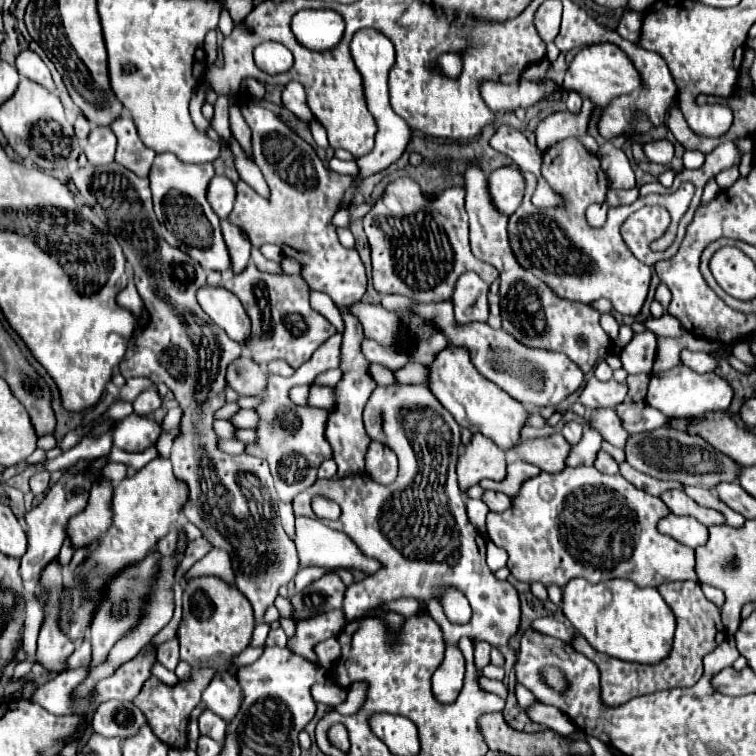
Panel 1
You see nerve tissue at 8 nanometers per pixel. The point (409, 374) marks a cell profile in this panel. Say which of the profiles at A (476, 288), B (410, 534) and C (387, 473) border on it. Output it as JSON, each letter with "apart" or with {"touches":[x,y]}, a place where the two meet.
{"A":"apart","B":{"touches":[411,383]},"C":"apart"}

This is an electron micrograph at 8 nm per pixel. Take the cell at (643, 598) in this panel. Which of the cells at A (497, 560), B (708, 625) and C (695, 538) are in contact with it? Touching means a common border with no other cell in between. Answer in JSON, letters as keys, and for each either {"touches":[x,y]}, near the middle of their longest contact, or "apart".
{"A":"apart","B":{"touches":[635,661]},"C":"apart"}

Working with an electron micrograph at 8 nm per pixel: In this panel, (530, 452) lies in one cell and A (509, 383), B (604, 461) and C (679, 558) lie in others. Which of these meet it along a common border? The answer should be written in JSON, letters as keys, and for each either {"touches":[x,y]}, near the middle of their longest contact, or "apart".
{"A":"apart","B":"apart","C":{"touches":[553,472]}}

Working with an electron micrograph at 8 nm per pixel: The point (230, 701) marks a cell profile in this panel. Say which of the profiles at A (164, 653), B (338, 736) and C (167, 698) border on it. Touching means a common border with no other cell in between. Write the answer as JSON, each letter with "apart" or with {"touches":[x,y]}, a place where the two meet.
{"A":"apart","B":"apart","C":{"touches":[205,687]}}

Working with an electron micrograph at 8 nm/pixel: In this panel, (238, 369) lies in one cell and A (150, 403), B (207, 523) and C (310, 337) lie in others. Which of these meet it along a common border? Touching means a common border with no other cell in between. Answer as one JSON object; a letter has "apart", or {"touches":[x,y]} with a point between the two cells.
{"A":"apart","B":{"touches":[228,366]},"C":{"touches":[254,360]}}

